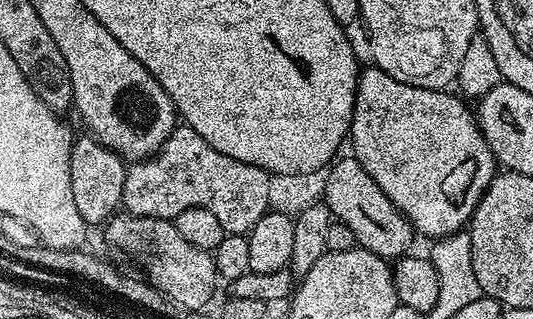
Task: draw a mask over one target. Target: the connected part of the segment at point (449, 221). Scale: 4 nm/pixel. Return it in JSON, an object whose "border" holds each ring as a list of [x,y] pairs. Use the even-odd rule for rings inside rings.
{"border":[[[361,68],[356,79],[356,102],[352,108],[352,127],[350,130],[351,156],[355,157],[358,163],[362,163],[366,175],[370,175],[370,179],[374,179],[374,183],[378,183],[378,187],[382,189],[382,195],[386,195],[390,199],[390,203],[394,203],[394,207],[398,207],[398,211],[402,211],[402,215],[412,224],[413,230],[419,236],[421,233],[424,237],[439,239],[449,237],[451,233],[461,232],[471,222],[476,204],[482,199],[482,195],[490,187],[493,177],[498,172],[496,156],[490,151],[490,147],[482,135],[475,112],[469,106],[467,109],[463,105],[465,102],[455,92],[452,94],[452,91],[443,89],[423,89],[422,87],[408,86],[406,83],[395,81],[390,74],[380,68],[369,68]]]}

